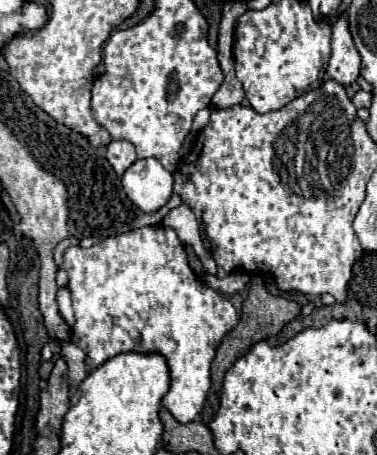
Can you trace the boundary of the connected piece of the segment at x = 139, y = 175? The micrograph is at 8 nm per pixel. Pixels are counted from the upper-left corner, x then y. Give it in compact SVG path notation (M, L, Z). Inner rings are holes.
M138 159L126 169L122 187L134 205L146 213L154 213L172 197L174 179L158 159Z

